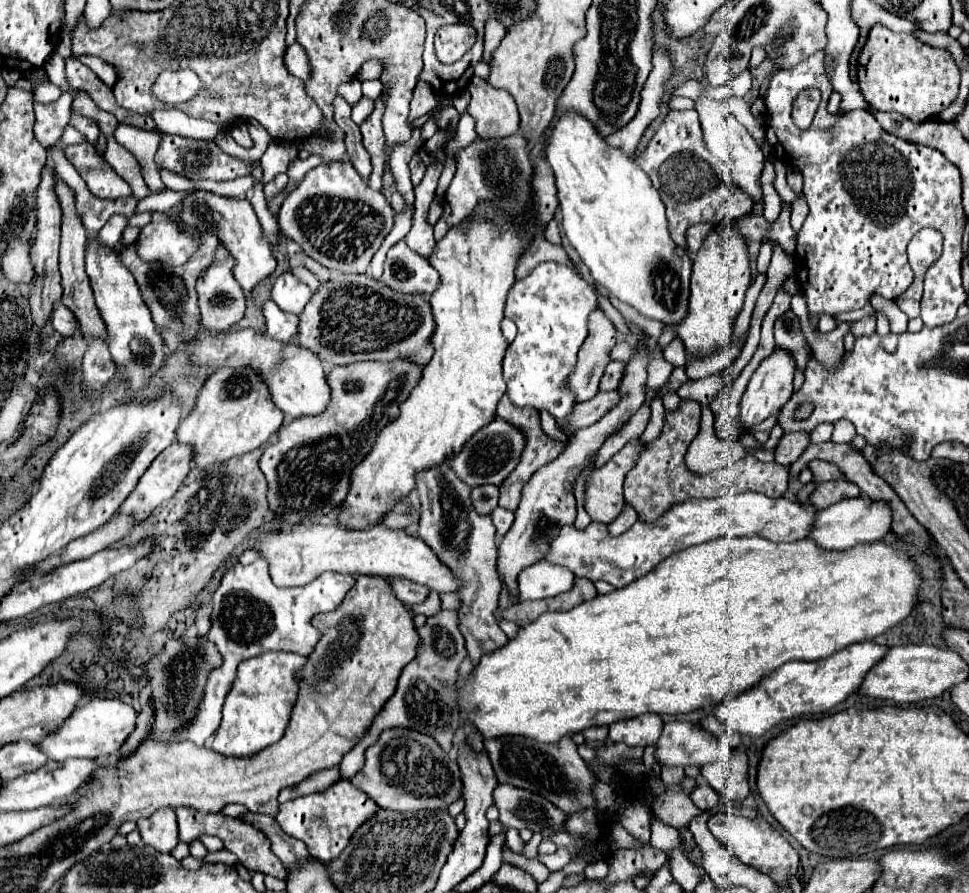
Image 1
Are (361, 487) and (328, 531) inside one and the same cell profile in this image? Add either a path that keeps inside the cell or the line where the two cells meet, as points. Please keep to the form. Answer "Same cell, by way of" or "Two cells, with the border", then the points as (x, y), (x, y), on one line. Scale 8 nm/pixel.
Two cells, with the border (339, 520), (340, 525), (342, 527), (349, 529), (368, 529), (372, 526), (377, 525)

